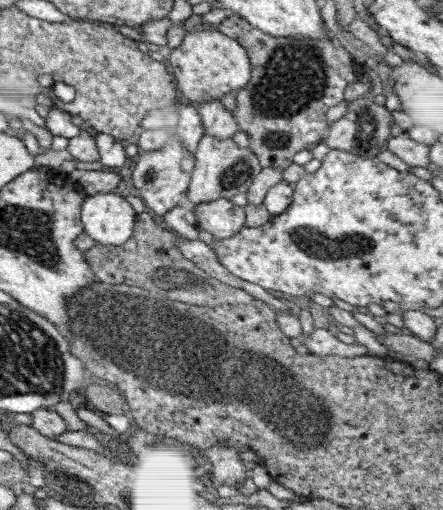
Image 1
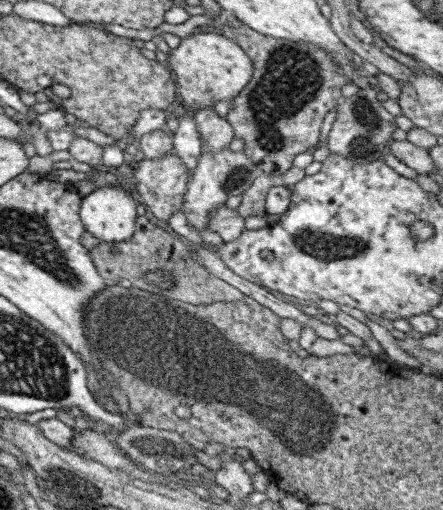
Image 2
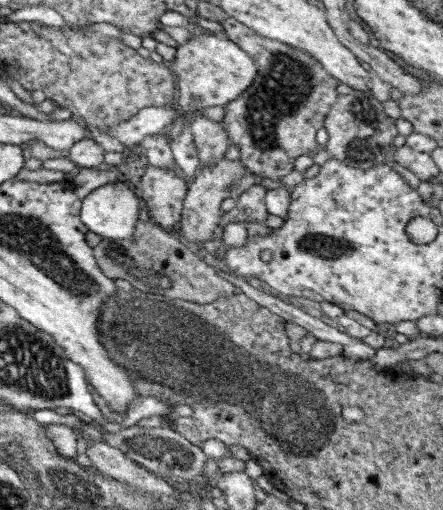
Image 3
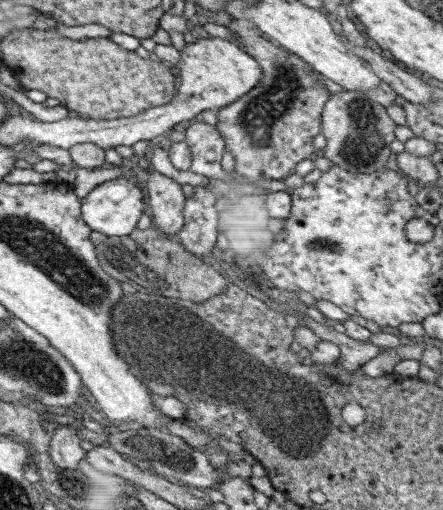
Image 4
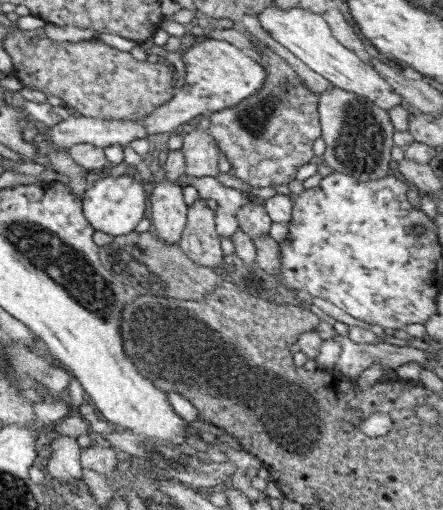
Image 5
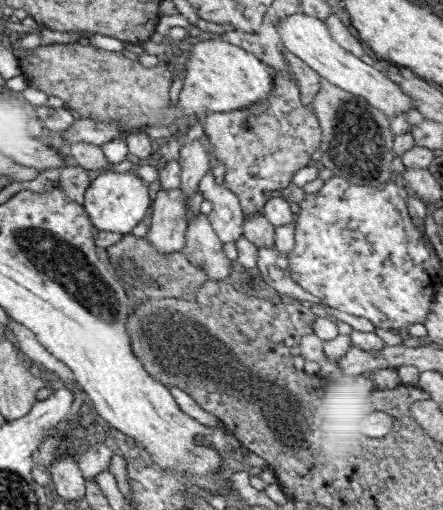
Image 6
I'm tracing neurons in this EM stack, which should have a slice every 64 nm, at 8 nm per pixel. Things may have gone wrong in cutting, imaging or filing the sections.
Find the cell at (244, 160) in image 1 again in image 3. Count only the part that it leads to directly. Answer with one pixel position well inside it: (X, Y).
(202, 211)

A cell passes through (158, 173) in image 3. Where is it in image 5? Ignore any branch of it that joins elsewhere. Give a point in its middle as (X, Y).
(169, 213)

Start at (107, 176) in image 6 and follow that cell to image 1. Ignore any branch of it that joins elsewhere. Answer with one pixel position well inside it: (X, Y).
(108, 219)

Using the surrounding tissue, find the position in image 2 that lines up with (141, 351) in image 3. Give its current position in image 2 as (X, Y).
(141, 351)

